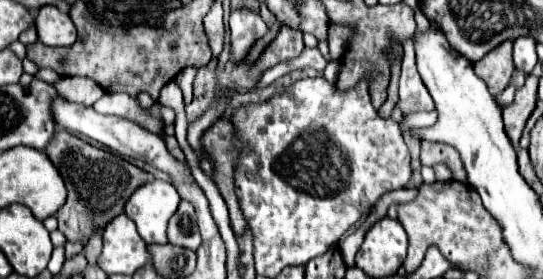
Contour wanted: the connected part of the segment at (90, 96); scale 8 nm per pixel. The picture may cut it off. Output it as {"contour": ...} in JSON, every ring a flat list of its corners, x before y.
{"contour":[[60,78,54,82,54,88,68,102,78,102,84,106,92,106,96,100,104,96,104,90,90,78]]}

